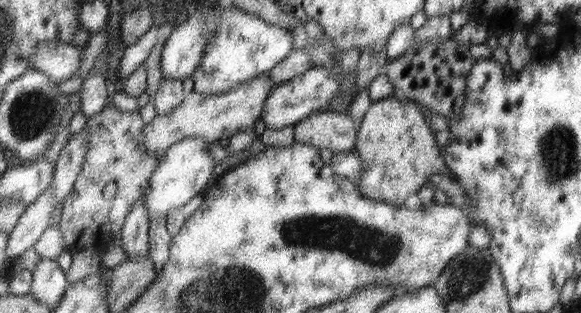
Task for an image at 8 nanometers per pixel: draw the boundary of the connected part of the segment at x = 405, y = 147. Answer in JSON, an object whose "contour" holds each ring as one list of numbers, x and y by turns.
{"contour":[[401,94,371,102,360,123,358,140,356,140,356,146,353,149,358,151,358,155,362,157,362,165,364,165,364,172,361,172,362,177,356,180,364,197,384,199,386,203,402,207,404,200,408,196,416,194,434,174,446,174,446,176,450,176,450,178,459,182,452,177,450,167,448,167,446,159,442,157,441,146,436,142,435,131,430,124,431,115,427,114,426,109,422,103]]}

